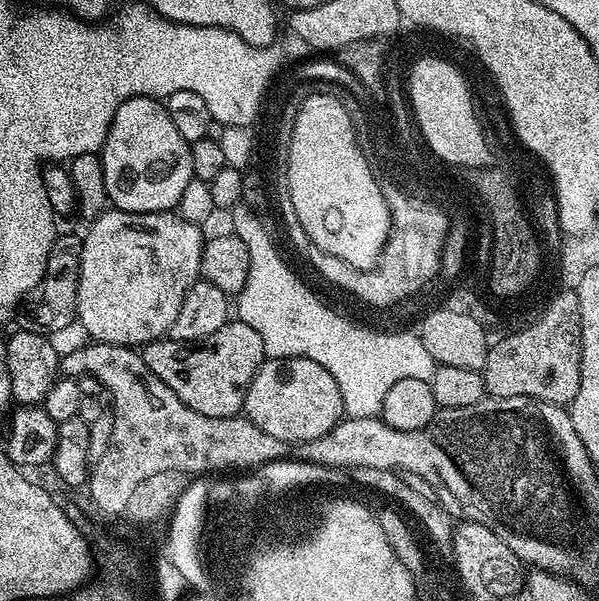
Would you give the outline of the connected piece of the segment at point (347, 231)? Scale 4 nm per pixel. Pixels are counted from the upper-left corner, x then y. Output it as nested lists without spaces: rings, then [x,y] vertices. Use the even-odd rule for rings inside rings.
[[[324,91],[305,99],[296,115],[295,125],[290,131],[289,144],[285,149],[287,159],[287,182],[285,190],[289,203],[304,228],[305,235],[314,248],[329,255],[337,255],[355,269],[373,269],[379,264],[379,257],[387,242],[392,226],[392,216],[385,195],[375,181],[370,164],[362,153],[362,144],[354,137],[353,126],[337,100]]]

